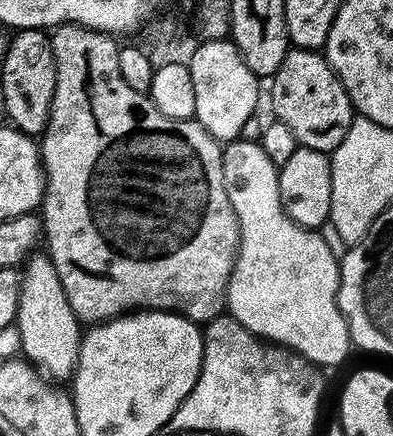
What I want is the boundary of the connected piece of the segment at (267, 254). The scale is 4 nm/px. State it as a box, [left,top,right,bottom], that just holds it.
[221,139,353,369]

